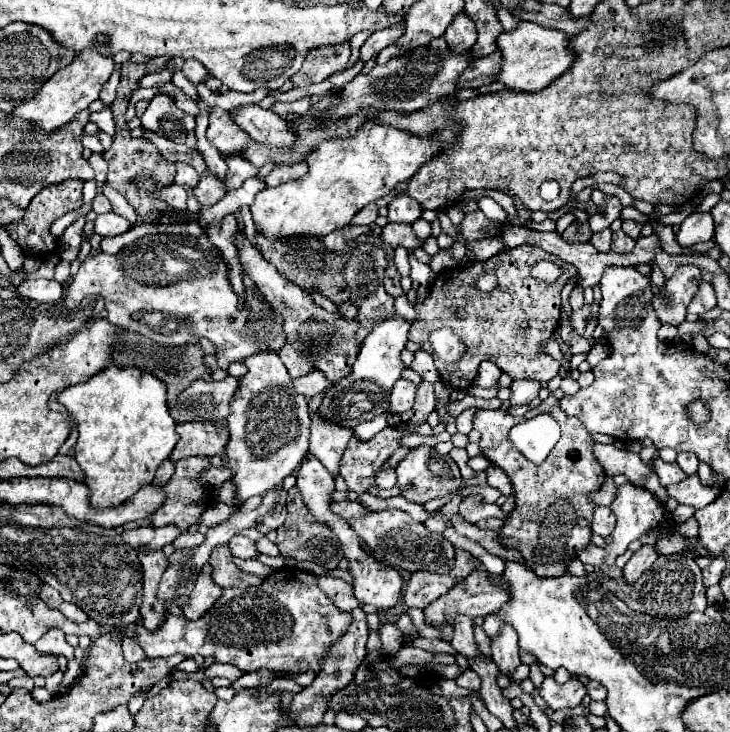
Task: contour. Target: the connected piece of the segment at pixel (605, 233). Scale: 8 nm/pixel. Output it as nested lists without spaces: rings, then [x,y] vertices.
[[[605,228],[605,230],[601,230],[601,232],[597,232],[597,234],[593,234],[593,238],[591,238],[591,244],[599,250],[599,252],[609,252],[611,248],[611,228]]]

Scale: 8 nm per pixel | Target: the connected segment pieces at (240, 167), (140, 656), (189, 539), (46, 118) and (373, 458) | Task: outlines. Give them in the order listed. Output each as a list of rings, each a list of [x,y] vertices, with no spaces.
[[[233,156],[231,160],[227,160],[227,166],[229,166],[229,176],[225,180],[227,190],[235,190],[247,178],[257,176],[257,168],[251,162],[247,162],[247,158],[243,158],[243,156]]]
[[[127,636],[121,646],[123,646],[123,656],[125,656],[127,662],[141,662],[141,660],[145,660],[145,654],[143,654],[143,650],[135,644],[135,638]]]
[[[185,532],[185,534],[181,534],[181,536],[173,542],[173,546],[175,546],[175,548],[195,548],[195,546],[203,544],[203,540],[205,540],[205,536],[203,536],[201,532],[195,532],[195,534]]]
[[[83,50],[83,54],[77,54],[69,66],[55,72],[33,100],[19,104],[15,116],[35,120],[37,126],[47,132],[57,130],[59,126],[65,126],[77,112],[85,110],[93,100],[99,98],[99,90],[113,74],[113,68],[115,68],[113,56],[105,56],[97,50]]]
[[[383,428],[375,438],[369,442],[361,442],[357,438],[351,438],[343,458],[339,476],[343,476],[347,488],[351,492],[367,492],[369,486],[375,486],[375,472],[383,466],[383,462],[399,448],[399,440],[403,434],[409,434],[411,430],[395,430],[395,428]]]

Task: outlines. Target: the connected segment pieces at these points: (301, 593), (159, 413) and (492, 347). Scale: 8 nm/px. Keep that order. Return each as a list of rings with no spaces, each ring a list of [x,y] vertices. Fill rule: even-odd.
[[[281,568],[263,580],[261,586],[241,588],[225,588],[223,596],[215,602],[215,606],[203,614],[199,620],[187,620],[185,616],[165,614],[163,626],[159,630],[147,630],[137,624],[135,638],[139,646],[145,650],[147,658],[167,658],[173,654],[183,654],[185,658],[193,658],[201,654],[203,658],[217,658],[223,664],[233,664],[243,672],[257,672],[261,668],[269,668],[275,672],[307,672],[319,670],[321,660],[327,656],[331,644],[335,644],[349,628],[351,614],[341,612],[317,586],[317,576],[299,568]]]
[[[107,366],[83,384],[57,394],[57,400],[73,416],[79,440],[75,460],[79,462],[89,488],[89,504],[111,508],[129,500],[145,482],[155,478],[159,464],[171,456],[179,436],[167,412],[167,388],[149,372],[137,368]]]
[[[519,246],[505,250],[487,262],[465,264],[447,272],[437,274],[431,294],[419,304],[415,304],[415,324],[409,330],[409,340],[419,342],[427,352],[429,348],[429,334],[437,328],[451,328],[457,336],[467,342],[467,352],[457,364],[443,364],[437,356],[435,368],[439,370],[443,382],[451,388],[467,390],[477,376],[477,368],[483,360],[495,362],[505,374],[511,378],[529,378],[539,382],[549,382],[559,372],[559,362],[553,360],[543,352],[543,344],[553,336],[555,328],[559,326],[561,318],[561,290],[567,284],[567,274],[555,284],[543,284],[531,278],[531,268],[537,260],[553,260],[559,264],[557,256],[547,254],[535,246]],[[481,274],[495,274],[499,278],[499,288],[483,294],[475,288],[475,280]],[[455,308],[465,308],[467,316],[457,318],[451,314]]]

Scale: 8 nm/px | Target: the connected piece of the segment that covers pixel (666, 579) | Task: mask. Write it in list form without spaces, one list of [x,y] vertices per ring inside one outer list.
[[[669,554],[659,556],[655,560],[655,566],[645,570],[641,578],[635,584],[627,584],[625,578],[603,578],[601,574],[595,576],[595,580],[603,582],[613,594],[619,594],[619,598],[635,612],[643,612],[657,618],[683,618],[695,610],[703,612],[707,608],[707,596],[705,586],[701,582],[701,568],[695,564],[693,558],[687,558],[683,554]]]

